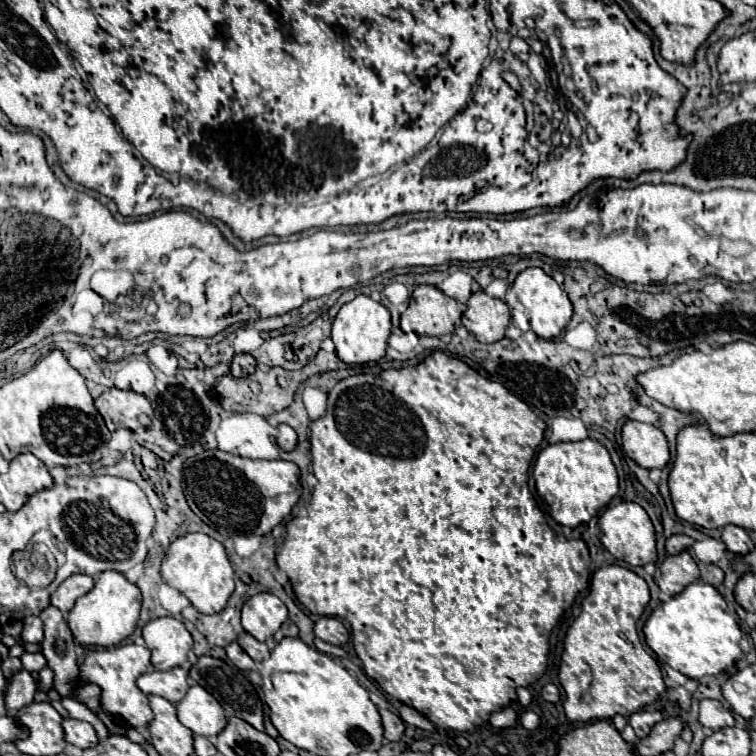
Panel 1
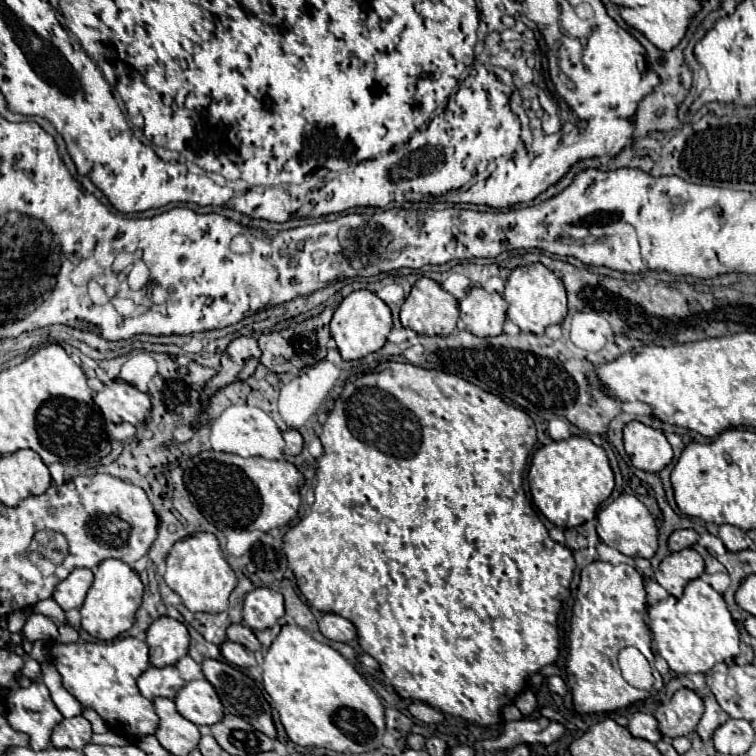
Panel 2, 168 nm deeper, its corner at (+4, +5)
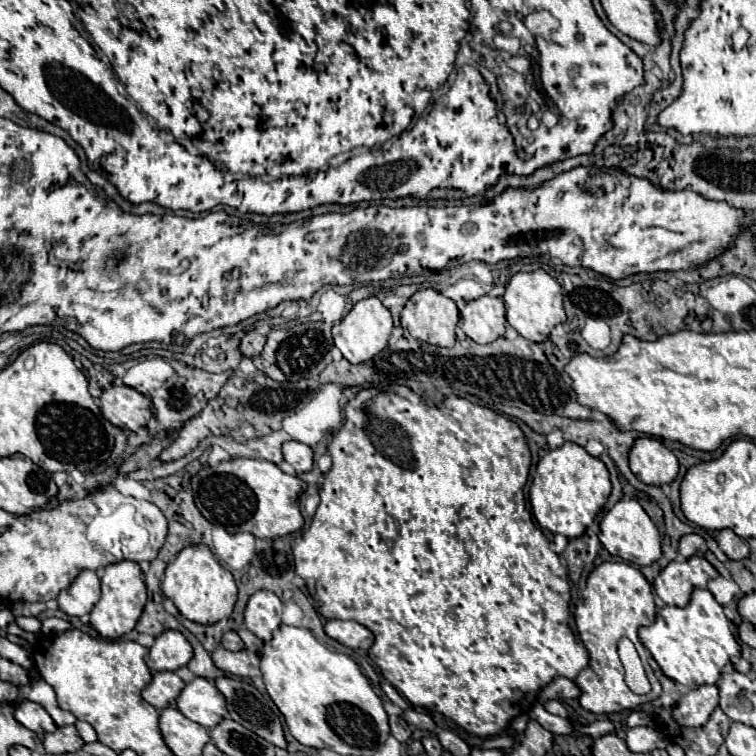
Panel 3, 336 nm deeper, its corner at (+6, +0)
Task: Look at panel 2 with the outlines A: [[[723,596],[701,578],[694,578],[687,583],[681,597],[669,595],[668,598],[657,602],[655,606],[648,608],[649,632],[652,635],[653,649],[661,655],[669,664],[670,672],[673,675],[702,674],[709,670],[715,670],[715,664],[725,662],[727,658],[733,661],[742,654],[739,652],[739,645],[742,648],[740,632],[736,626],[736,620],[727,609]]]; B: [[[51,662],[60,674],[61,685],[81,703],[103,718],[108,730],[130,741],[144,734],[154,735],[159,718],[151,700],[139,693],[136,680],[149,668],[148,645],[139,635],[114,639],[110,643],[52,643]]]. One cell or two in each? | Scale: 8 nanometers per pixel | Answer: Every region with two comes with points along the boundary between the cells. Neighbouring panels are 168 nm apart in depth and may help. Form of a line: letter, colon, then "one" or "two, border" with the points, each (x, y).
A: one
B: one

